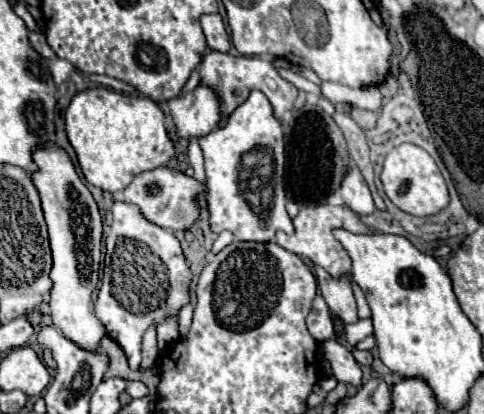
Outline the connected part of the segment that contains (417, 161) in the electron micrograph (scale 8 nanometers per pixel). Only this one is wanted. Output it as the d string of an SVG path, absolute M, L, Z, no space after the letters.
M401 144L387 154L383 170L381 170L381 182L389 200L397 208L413 216L433 216L449 204L449 192L441 176L441 170L437 168L429 152L425 152L423 148L415 144Z

